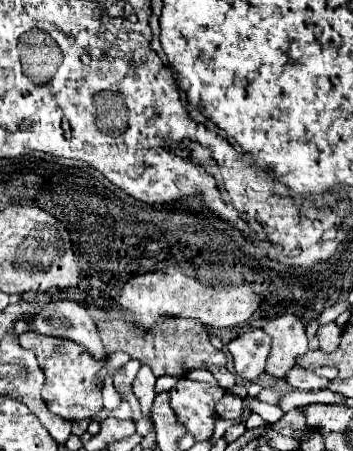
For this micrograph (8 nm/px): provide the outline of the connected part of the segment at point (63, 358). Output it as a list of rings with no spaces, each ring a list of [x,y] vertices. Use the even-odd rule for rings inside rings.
[[[33,331],[19,335],[19,345],[37,355],[39,367],[45,373],[43,401],[53,413],[57,413],[67,421],[79,421],[79,419],[93,417],[103,409],[103,399],[101,399],[101,389],[97,379],[103,361],[95,359],[83,345],[71,343],[71,339],[47,337]]]

